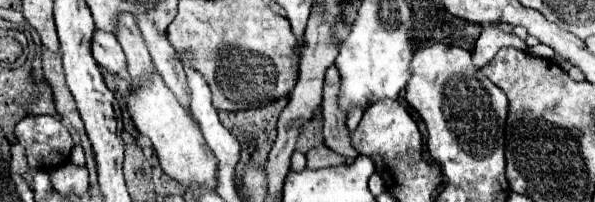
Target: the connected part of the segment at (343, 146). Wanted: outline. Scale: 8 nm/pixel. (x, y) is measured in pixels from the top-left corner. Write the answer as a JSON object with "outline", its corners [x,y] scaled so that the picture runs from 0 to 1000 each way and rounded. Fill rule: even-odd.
{"outline":[[[565,327],[548,347],[545,406],[545,495],[541,495],[541,584],[545,584],[545,713],[568,752],[571,772],[598,782],[602,752],[588,723],[588,653],[582,634],[582,564],[568,525],[568,446],[571,446],[571,366]]]}

